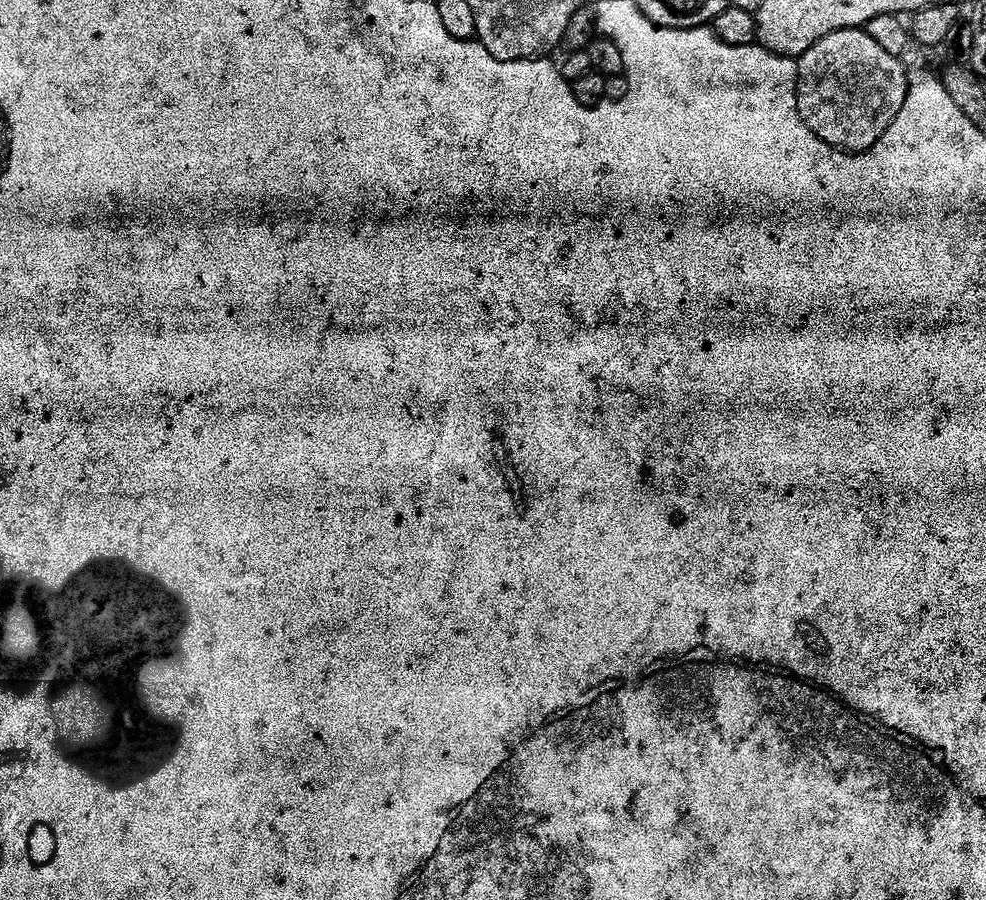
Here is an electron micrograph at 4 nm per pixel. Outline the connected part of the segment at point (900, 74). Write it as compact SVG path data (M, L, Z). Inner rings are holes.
M864 28L826 34L798 58L796 93L802 122L831 148L855 154L869 152L890 130L908 93L909 69L899 56L882 50Z

